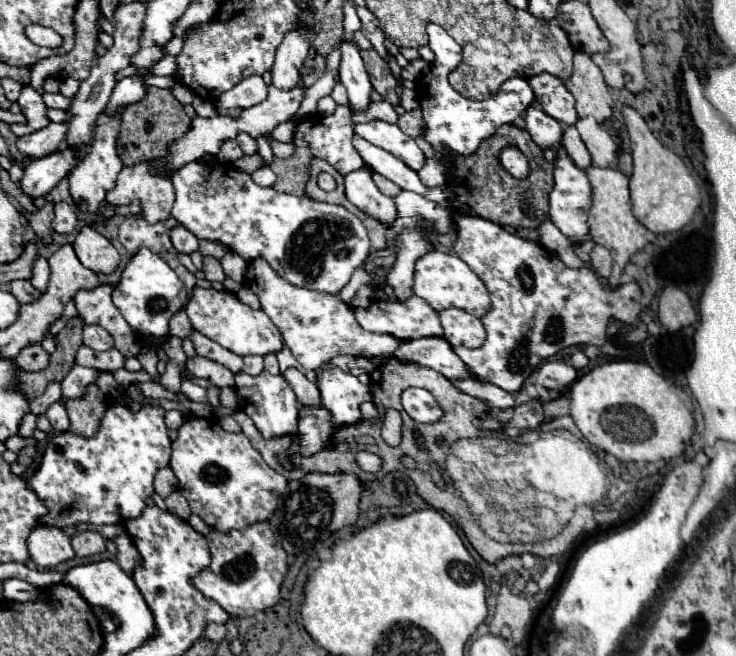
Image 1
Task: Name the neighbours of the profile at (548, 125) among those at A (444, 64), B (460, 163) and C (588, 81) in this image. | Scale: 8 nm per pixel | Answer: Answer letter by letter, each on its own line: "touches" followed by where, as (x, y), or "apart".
A: touches (526, 109)
B: touches (531, 137)
C: apart

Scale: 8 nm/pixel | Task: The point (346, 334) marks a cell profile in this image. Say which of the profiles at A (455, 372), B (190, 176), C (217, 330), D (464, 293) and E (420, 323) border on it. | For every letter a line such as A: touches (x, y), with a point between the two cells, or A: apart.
A: touches (397, 348)
B: touches (289, 280)
C: touches (274, 325)
D: apart
E: touches (371, 330)

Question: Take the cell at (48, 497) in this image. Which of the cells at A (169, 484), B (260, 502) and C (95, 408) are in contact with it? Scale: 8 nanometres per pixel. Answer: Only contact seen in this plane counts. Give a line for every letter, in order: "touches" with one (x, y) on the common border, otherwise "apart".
A: touches (154, 476)
B: touches (170, 453)
C: touches (96, 429)

